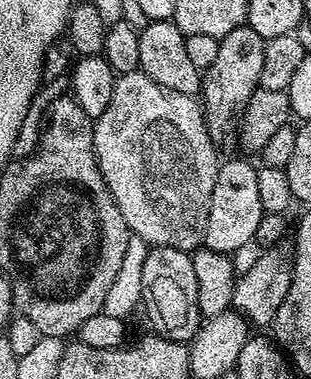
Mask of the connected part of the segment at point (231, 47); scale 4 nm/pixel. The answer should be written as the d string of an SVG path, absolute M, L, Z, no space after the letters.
M247 25L238 29L230 29L226 37L215 44L216 52L212 55L212 64L202 75L202 106L208 131L213 140L221 141L228 134L233 134L233 120L243 111L248 98L259 88L262 77L262 53L266 40L258 37L254 29Z

